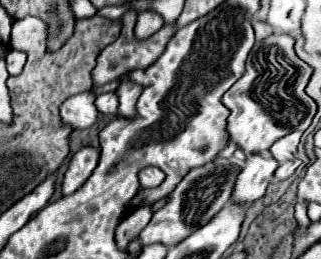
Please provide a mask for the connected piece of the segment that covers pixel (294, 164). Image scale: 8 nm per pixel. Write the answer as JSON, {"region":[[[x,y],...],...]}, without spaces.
{"region":[[[293,159],[293,161],[285,161],[285,163],[281,163],[281,167],[275,171],[275,179],[279,179],[279,181],[289,179],[289,177],[295,173],[295,169],[297,169],[299,165],[301,165],[299,159]]]}

